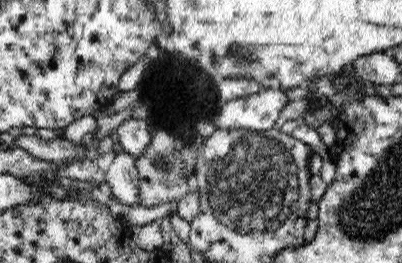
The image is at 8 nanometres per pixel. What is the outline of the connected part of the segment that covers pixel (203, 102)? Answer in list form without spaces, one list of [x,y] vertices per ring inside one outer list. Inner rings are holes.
[[[164,46],[159,49],[158,57],[150,60],[145,67],[141,81],[136,87],[139,95],[132,105],[131,118],[143,120],[149,135],[165,131],[167,135],[173,137],[175,149],[181,152],[183,159],[183,183],[185,177],[188,182],[188,178],[195,172],[198,148],[217,128],[213,118],[219,113],[222,102],[218,96],[216,82],[217,80],[209,73],[205,73],[195,61],[187,60],[183,55]]]

